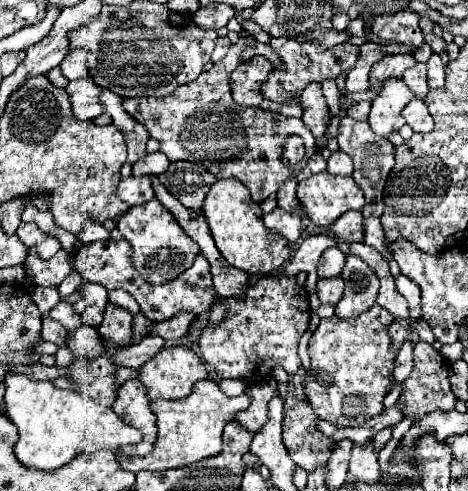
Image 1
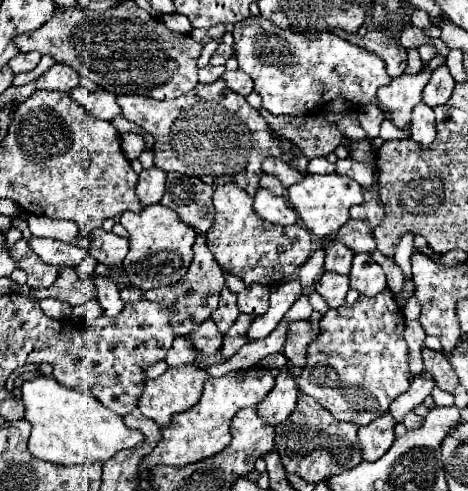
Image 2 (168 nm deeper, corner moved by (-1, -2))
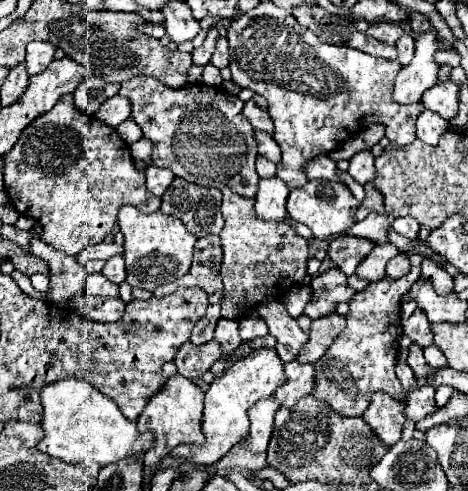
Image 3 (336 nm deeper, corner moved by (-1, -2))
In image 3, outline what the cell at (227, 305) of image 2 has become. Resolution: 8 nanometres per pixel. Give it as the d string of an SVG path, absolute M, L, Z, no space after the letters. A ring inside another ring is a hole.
M224 188L222 194L222 216L226 222L220 232L224 248L220 274L226 288L222 298L222 318L240 320L264 298L284 294L286 288L302 284L308 276L308 242L286 222L282 224L282 234L278 234L278 224L260 220L254 212L254 198L238 196L230 188Z

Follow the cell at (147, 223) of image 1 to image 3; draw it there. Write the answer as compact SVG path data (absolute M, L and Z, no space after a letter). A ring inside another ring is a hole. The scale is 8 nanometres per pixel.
M124 206L118 212L118 228L124 234L124 258L128 274L126 282L130 286L154 290L160 284L172 282L190 270L196 236L190 234L178 218L166 216L160 210L154 214L144 214L134 206Z

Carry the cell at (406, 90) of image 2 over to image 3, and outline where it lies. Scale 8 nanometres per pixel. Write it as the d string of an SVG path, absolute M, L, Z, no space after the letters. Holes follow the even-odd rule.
M422 32L416 36L416 52L408 66L404 66L394 82L394 100L400 104L420 102L420 96L436 84L438 64L434 54L438 52L436 32Z

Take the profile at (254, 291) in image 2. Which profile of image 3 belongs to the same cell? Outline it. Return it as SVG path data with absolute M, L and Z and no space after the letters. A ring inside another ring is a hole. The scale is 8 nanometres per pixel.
M268 298L258 306L260 318L270 328L270 334L276 336L278 346L276 354L282 362L292 362L300 354L300 348L308 342L308 334L298 326L298 322L288 314L286 306L278 298Z

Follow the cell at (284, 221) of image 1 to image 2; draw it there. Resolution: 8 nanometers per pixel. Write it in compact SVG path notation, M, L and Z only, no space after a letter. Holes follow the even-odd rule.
M260 188L256 192L254 208L262 220L268 220L270 224L276 224L276 226L290 226L290 224L296 224L296 220L298 220L296 212L286 204L284 198L272 196L264 188Z

